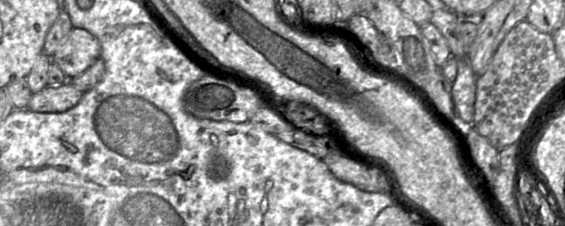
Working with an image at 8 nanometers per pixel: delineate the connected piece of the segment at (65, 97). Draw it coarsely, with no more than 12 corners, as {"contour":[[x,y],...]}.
{"contour":[[68,81],[32,94],[26,109],[66,112],[83,94]]}

